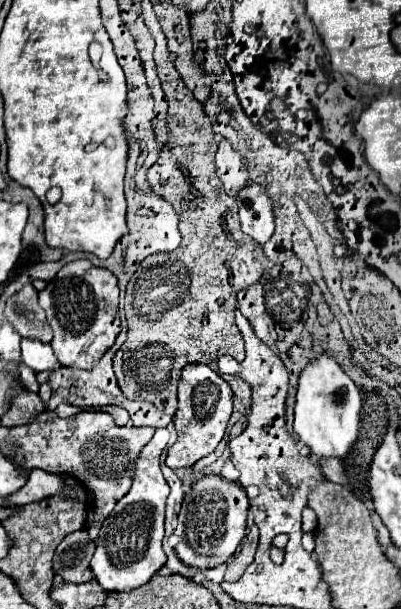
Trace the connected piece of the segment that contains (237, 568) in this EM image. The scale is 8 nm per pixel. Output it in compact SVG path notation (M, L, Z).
M248 532L246 542L242 544L240 552L238 552L238 554L230 560L230 564L228 564L228 570L226 570L226 574L224 574L224 580L226 580L226 582L236 582L236 580L244 574L244 570L246 570L246 568L252 564L252 560L254 560L256 548L258 548L258 534L256 534L256 532Z

